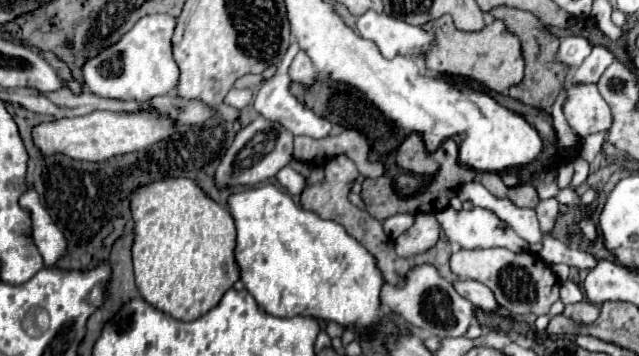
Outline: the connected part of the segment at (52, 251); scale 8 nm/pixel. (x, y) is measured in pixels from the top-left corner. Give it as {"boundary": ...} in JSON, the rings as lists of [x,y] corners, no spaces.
{"boundary":[[[28,188],[28,192],[20,198],[20,204],[32,212],[32,226],[34,226],[34,242],[40,246],[40,254],[44,258],[44,264],[54,264],[66,250],[66,240],[58,226],[52,222],[48,212],[40,206],[38,194],[34,188]]]}

